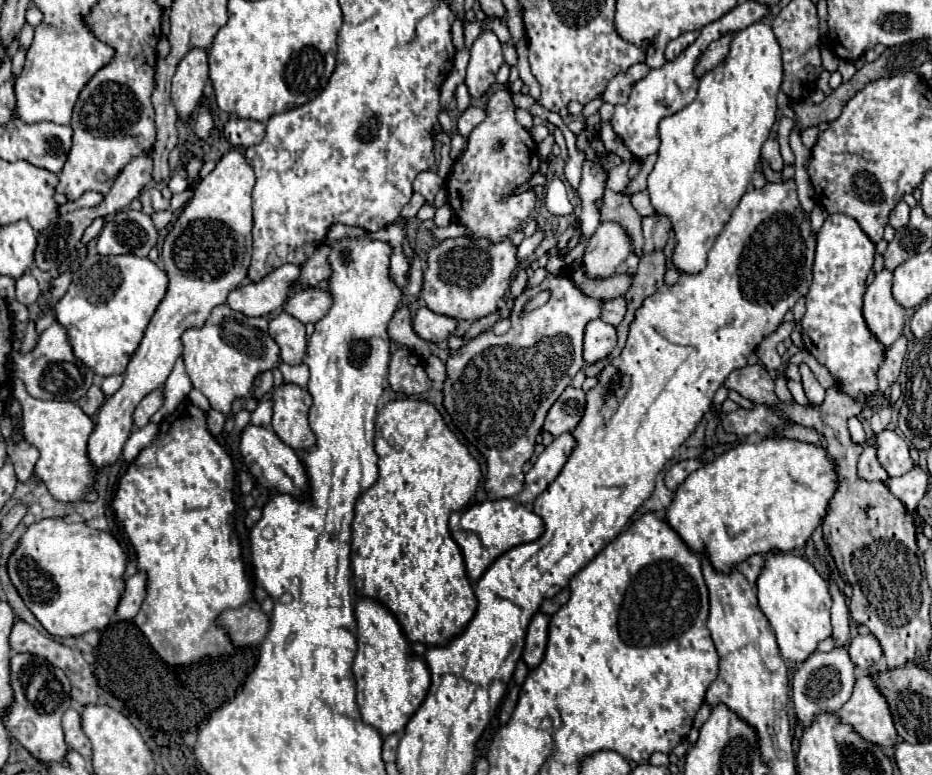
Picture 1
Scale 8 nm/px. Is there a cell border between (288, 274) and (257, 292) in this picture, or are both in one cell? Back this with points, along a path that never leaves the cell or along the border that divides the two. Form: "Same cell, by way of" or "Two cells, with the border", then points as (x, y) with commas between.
Same cell, by way of (271, 277)

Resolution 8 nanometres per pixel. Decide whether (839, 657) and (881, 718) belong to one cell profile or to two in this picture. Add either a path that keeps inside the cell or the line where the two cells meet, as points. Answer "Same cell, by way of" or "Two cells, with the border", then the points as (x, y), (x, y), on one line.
Two cells, with the border (836, 713), (851, 698), (856, 683), (856, 678), (858, 675)

